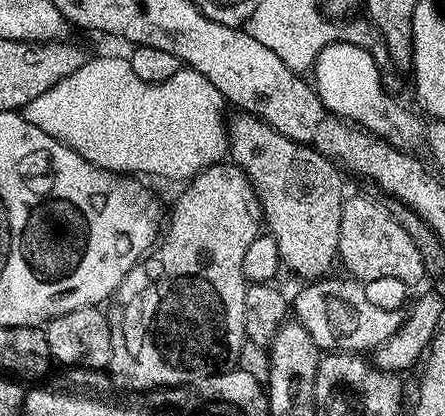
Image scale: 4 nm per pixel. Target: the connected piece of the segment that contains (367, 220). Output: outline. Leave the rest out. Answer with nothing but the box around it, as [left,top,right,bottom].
[338,195,426,283]

